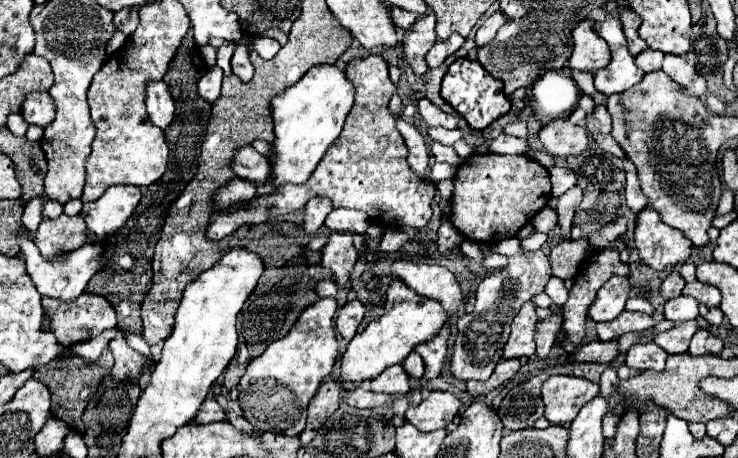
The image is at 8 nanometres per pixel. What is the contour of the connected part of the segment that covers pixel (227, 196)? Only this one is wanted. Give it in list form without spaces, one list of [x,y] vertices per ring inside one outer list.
[[[234,178],[226,188],[220,190],[220,194],[216,196],[216,204],[218,206],[230,206],[238,200],[252,200],[256,196],[256,186],[248,180],[242,178]]]

